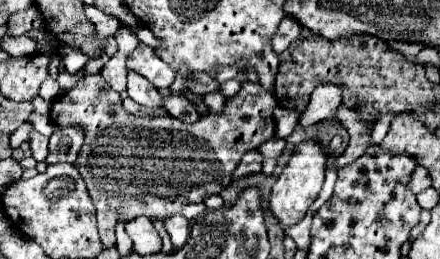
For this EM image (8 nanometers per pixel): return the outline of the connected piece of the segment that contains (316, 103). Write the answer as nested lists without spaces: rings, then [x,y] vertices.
[[[321,84],[315,88],[311,102],[307,110],[301,114],[299,124],[311,126],[321,120],[327,120],[335,114],[335,110],[341,106],[341,86],[337,84]]]

